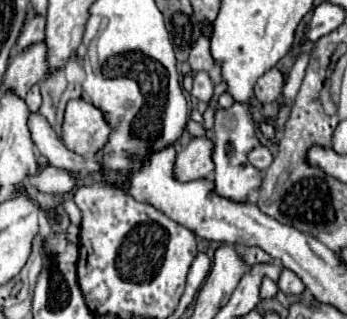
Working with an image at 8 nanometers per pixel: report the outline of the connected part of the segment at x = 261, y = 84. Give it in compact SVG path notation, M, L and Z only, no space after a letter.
M273 67L263 77L259 77L259 81L255 85L255 97L261 103L273 103L273 101L279 99L281 91L283 91L283 85L285 85L283 73L277 67Z

